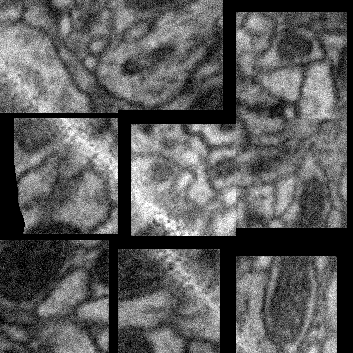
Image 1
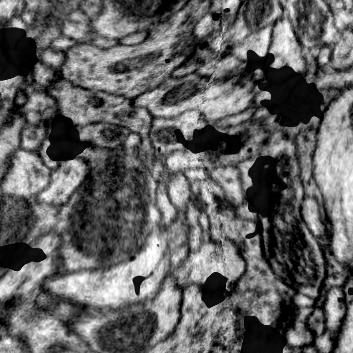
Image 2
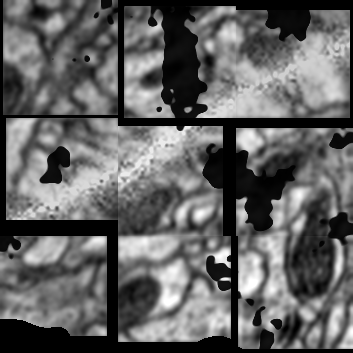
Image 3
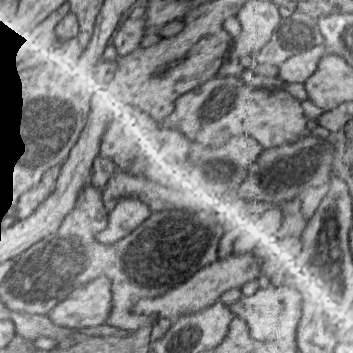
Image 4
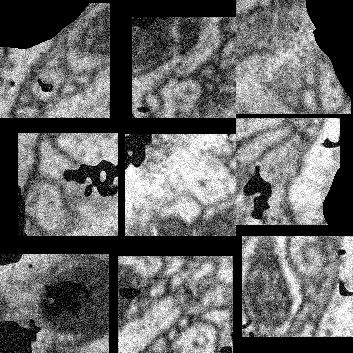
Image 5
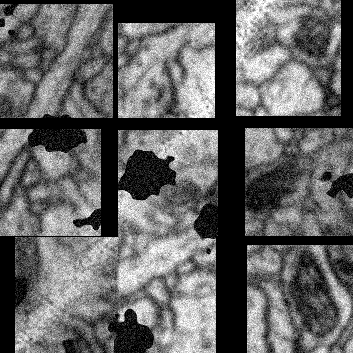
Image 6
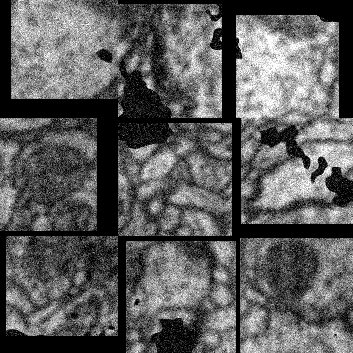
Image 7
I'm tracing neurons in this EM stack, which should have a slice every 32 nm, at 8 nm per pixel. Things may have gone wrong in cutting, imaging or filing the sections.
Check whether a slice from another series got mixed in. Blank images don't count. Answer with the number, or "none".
7

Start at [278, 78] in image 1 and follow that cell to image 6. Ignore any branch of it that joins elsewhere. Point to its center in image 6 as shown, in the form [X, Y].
[266, 64]

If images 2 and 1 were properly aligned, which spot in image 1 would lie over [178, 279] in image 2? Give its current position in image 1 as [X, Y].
[186, 330]

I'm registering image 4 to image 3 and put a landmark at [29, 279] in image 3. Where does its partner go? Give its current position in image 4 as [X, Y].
[65, 339]

